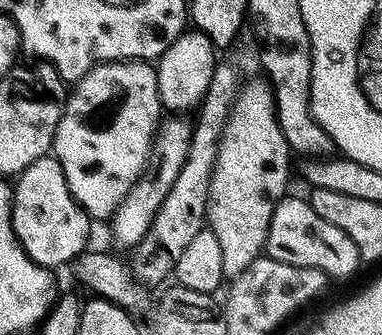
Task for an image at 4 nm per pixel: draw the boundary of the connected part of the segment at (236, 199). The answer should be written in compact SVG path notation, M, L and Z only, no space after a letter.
M249 78L238 93L226 121L213 175L210 176L207 224L224 252L227 275L244 276L263 254L272 211L289 190L290 157L292 150L281 131L269 80Z

